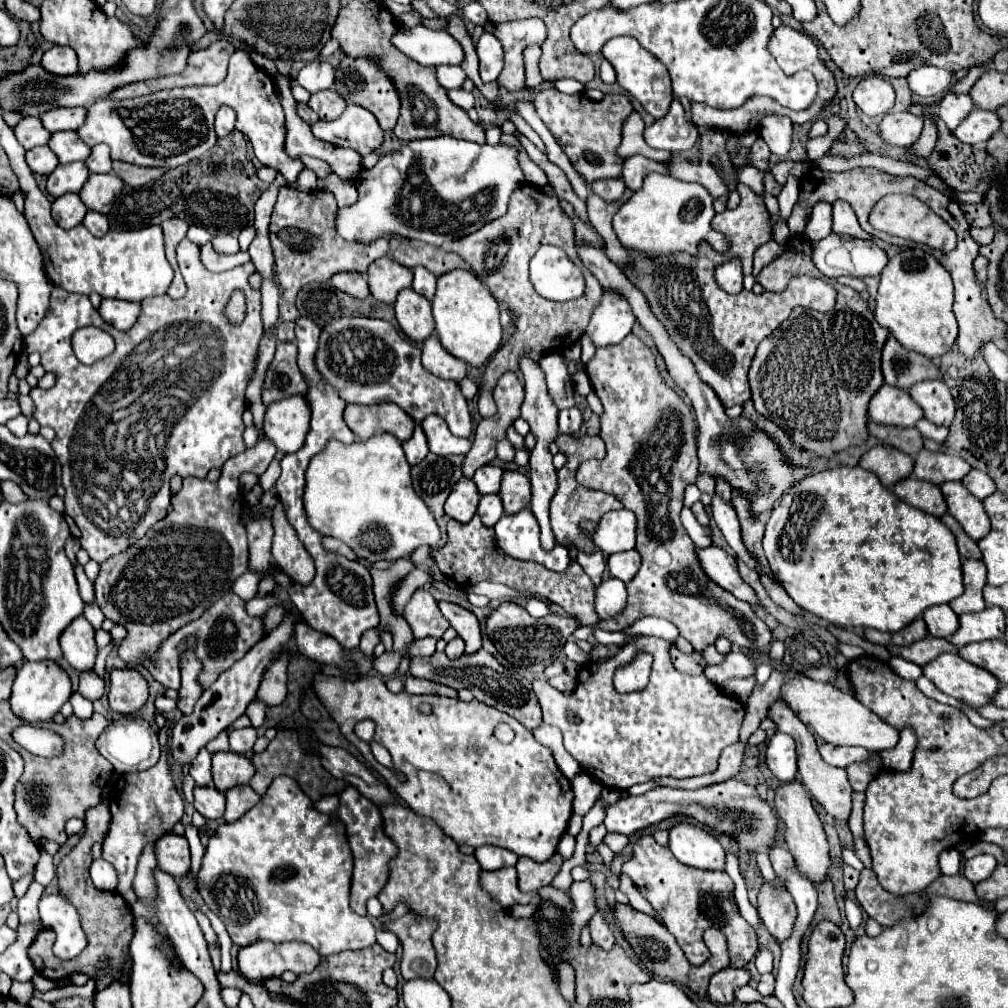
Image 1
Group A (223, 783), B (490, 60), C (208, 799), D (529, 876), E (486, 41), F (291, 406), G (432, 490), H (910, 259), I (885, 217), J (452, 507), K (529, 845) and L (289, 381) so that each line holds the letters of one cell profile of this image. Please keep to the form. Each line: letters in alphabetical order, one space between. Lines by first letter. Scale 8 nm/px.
A
B E
C
D
F
G
H
I
J
K
L

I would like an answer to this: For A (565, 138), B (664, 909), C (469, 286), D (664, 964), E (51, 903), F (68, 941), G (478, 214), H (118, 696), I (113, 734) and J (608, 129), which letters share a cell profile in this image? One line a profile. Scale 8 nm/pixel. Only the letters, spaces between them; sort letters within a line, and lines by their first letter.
A J
B
C
D
E F
G
H
I

